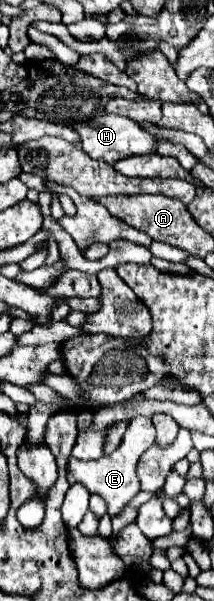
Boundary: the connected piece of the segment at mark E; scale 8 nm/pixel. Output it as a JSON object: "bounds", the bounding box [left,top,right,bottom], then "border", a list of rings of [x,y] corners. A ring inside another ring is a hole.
{"bounds":[69,416,155,518],"border":[[[135,416],[129,426],[127,432],[123,436],[123,444],[111,452],[109,456],[103,456],[99,460],[93,462],[85,462],[85,460],[77,460],[77,458],[69,458],[69,472],[73,474],[75,482],[83,484],[91,494],[99,494],[105,502],[107,502],[107,514],[111,518],[119,516],[123,512],[123,508],[127,506],[127,502],[137,496],[139,492],[139,478],[137,478],[137,462],[141,458],[141,454],[155,442],[155,426],[149,418],[145,416]]]}

